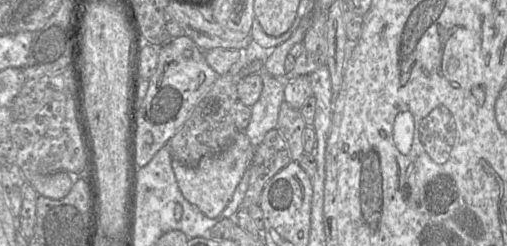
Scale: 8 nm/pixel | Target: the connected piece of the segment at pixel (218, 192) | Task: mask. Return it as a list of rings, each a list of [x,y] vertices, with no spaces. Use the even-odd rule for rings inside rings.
[[[238,131],[232,144],[222,153],[204,158],[197,167],[191,168],[172,159],[172,168],[179,189],[186,200],[195,205],[209,218],[219,217],[227,207],[245,171],[250,167],[255,148],[244,131]]]

